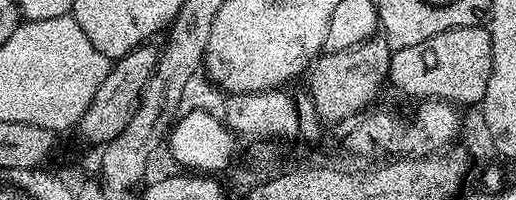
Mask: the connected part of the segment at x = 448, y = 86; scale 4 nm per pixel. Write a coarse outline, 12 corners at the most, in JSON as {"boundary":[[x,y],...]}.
{"boundary":[[485,25],[390,55],[414,100],[477,107],[492,76]]}

